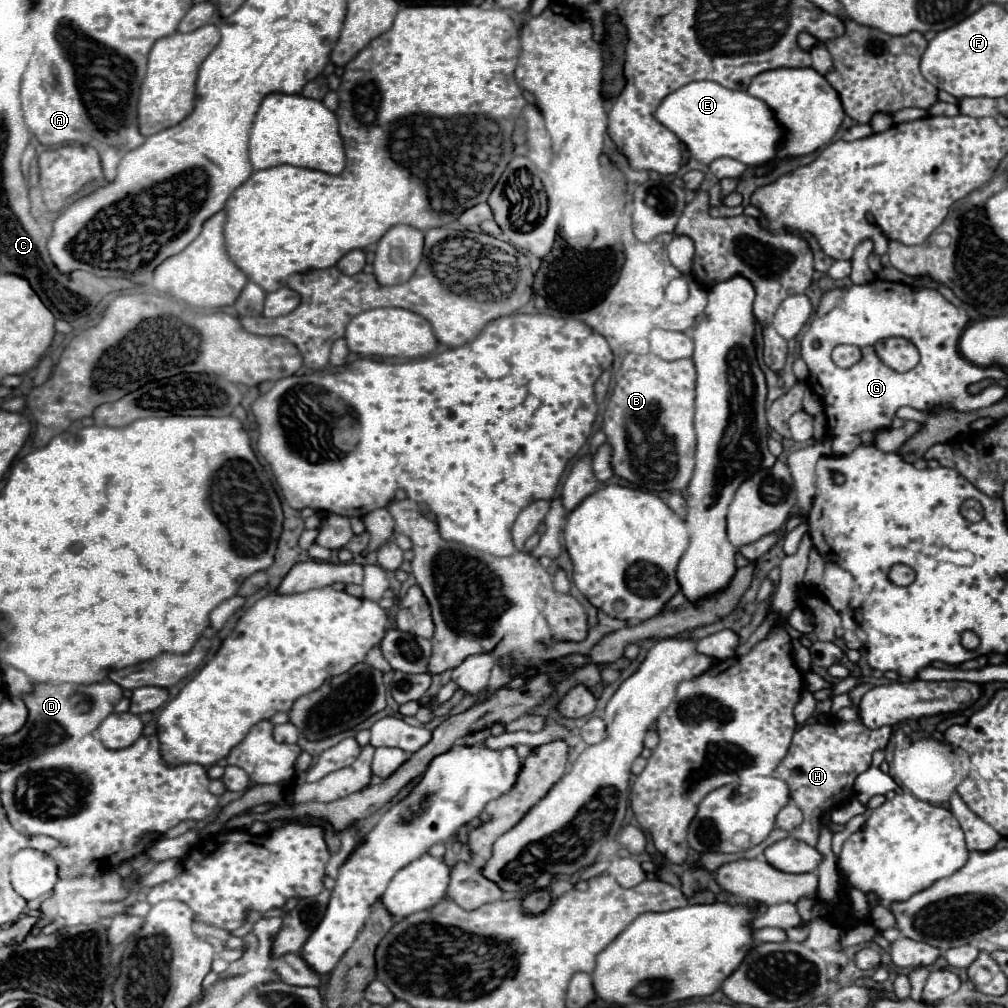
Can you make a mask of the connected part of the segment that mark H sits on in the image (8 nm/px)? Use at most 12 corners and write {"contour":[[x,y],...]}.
{"contour":[[860,722],[804,724],[774,770],[814,820],[854,796],[876,742]]}

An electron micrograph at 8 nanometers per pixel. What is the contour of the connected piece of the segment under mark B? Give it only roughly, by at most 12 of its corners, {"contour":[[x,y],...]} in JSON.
{"contour":[[628,354],[602,432],[648,492],[694,472],[696,366]]}

